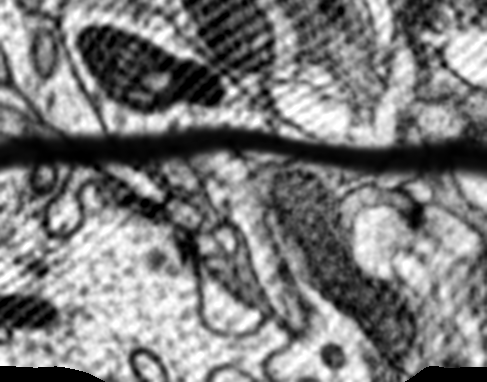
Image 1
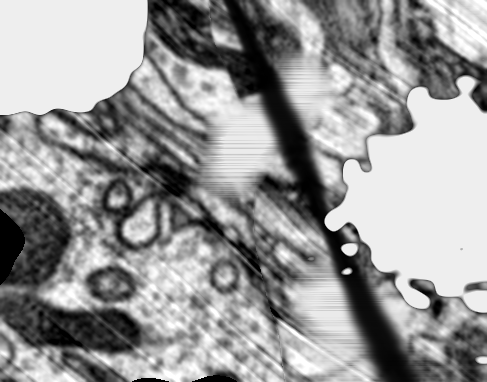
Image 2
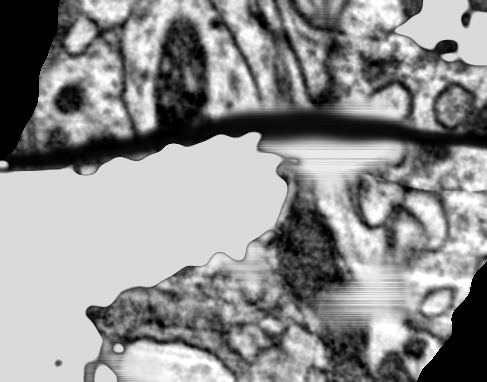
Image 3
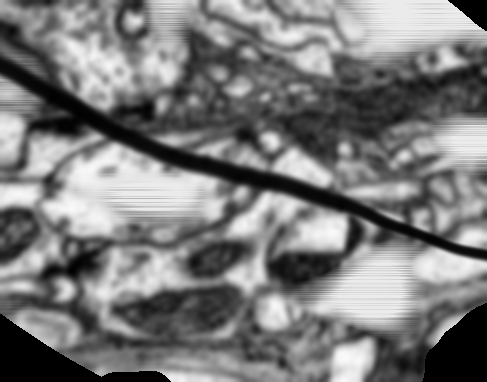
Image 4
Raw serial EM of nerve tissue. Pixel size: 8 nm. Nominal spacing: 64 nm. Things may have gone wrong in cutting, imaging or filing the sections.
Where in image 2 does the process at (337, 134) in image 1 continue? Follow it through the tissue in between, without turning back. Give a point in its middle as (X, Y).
(348, 133)

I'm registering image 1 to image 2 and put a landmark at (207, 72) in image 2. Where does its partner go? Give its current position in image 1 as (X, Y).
(141, 117)

